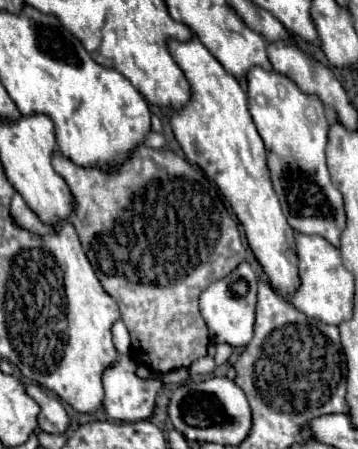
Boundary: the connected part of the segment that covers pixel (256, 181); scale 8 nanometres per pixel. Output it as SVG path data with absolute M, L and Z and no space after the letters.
M197 37L187 43L169 41L169 51L193 89L193 99L189 105L169 113L175 139L187 159L197 163L229 201L233 213L245 229L247 243L273 289L277 289L281 297L291 297L293 289L301 285L297 273L295 231L285 221L279 197L273 189L265 145L249 115L247 95L239 81L223 69L223 65L201 41L197 41Z

